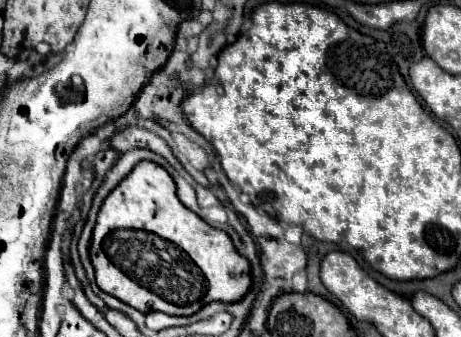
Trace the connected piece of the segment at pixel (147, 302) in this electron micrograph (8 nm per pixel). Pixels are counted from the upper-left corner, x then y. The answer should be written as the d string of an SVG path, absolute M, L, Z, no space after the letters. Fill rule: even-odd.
M142 161L104 199L92 235L90 257L98 287L138 309L188 317L208 303L240 301L250 285L250 263L242 257L226 231L210 227L176 199L176 185L160 165ZM116 227L132 227L158 237L116 237Z

